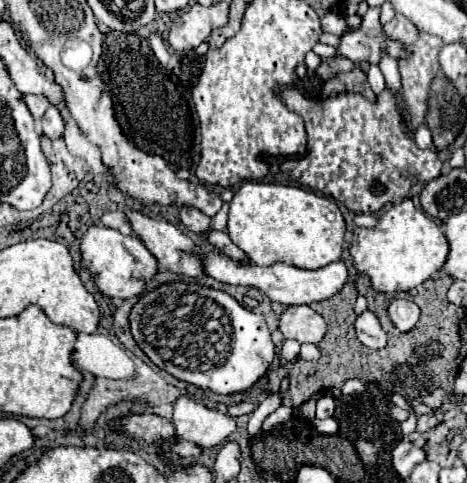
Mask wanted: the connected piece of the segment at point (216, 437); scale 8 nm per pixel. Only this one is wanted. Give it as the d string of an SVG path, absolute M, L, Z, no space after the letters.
M179 396L173 404L173 424L177 438L197 446L217 446L235 430L235 420L219 410L211 410L189 396Z

